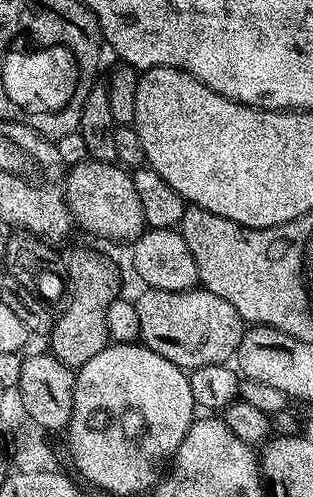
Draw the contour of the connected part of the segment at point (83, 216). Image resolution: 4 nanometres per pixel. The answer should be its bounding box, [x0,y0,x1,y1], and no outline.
[64,158,146,241]

